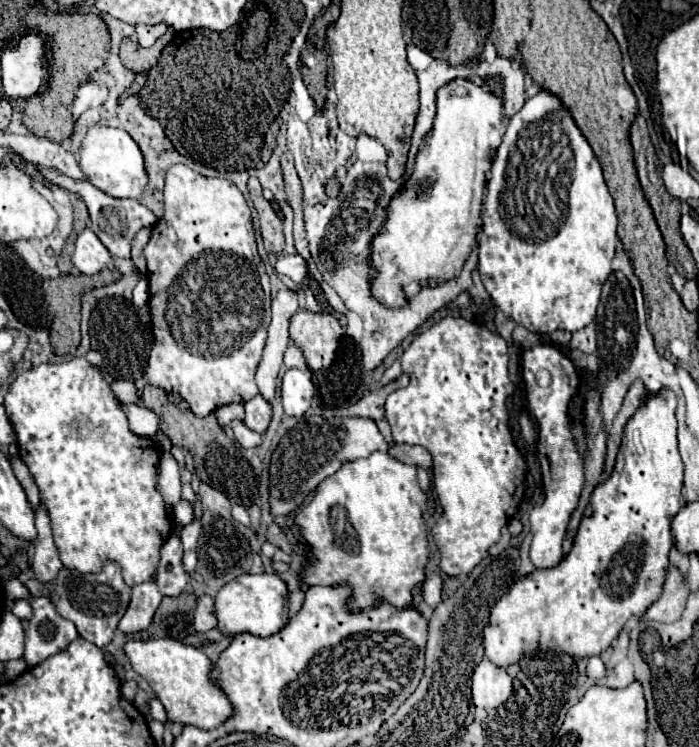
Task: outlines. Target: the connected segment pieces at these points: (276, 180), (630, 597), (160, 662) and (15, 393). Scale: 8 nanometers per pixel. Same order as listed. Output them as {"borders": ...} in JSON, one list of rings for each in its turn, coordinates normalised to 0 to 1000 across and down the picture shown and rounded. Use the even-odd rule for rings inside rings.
{"borders":[[[[396,197],[388,207],[388,213],[379,218],[376,226],[365,226],[359,234],[365,234],[376,252],[391,256],[391,261],[396,266],[408,266],[408,256],[405,256],[405,234],[399,226],[399,210],[405,205],[405,197]]],[[[948,521],[951,526],[926,529],[926,534],[911,545],[891,577],[891,593],[883,606],[883,620],[874,636],[857,647],[845,665],[845,689],[834,689],[825,716],[820,722],[820,732],[794,759],[765,762],[765,767],[745,772],[737,778],[702,813],[700,834],[691,842],[691,869],[694,880],[711,890],[725,896],[734,888],[742,888],[751,877],[765,874],[797,874],[814,877],[820,882],[834,882],[845,877],[860,877],[877,855],[886,850],[891,837],[903,826],[917,826],[931,807],[937,807],[946,797],[954,759],[957,759],[957,738],[963,732],[960,719],[960,692],[974,681],[974,649],[977,649],[977,617],[969,604],[969,561],[966,545],[969,531],[963,523]],[[903,727],[906,735],[917,735],[917,767],[900,764],[900,783],[886,780],[883,794],[874,794],[874,778],[868,775],[877,762],[877,746]]],[[[185,855],[179,861],[179,874],[190,896],[213,912],[219,928],[236,944],[242,965],[279,971],[285,976],[302,979],[336,954],[322,925],[313,917],[308,917],[308,912],[302,912],[305,885],[288,869],[262,863],[250,855],[213,855],[213,858]]],[[[104,478],[102,483],[93,483],[93,486],[82,486],[82,489],[73,489],[73,486],[62,486],[56,491],[47,491],[30,502],[24,502],[24,507],[16,513],[10,529],[7,529],[7,548],[10,548],[10,556],[13,561],[19,564],[19,572],[21,572],[21,580],[24,580],[24,596],[27,596],[27,609],[30,614],[39,620],[41,631],[47,633],[50,639],[50,647],[59,657],[59,668],[70,684],[70,692],[73,692],[73,705],[76,705],[76,722],[79,722],[79,730],[84,735],[84,746],[87,746],[87,754],[99,762],[107,762],[107,764],[116,764],[116,767],[139,767],[147,762],[147,754],[150,751],[165,751],[173,756],[176,762],[176,775],[179,780],[185,780],[187,786],[196,783],[196,780],[205,780],[205,778],[213,778],[219,770],[222,770],[222,762],[225,762],[225,754],[227,754],[227,735],[230,730],[236,727],[236,722],[245,716],[247,711],[247,697],[245,697],[245,687],[242,681],[236,679],[227,657],[225,657],[225,625],[227,625],[227,598],[222,596],[219,588],[202,588],[196,582],[190,582],[182,572],[182,561],[179,561],[179,553],[170,548],[170,537],[167,531],[162,529],[156,513],[159,513],[159,505],[153,497],[142,497],[136,494],[133,489],[127,489],[122,483],[122,478]]]]}

